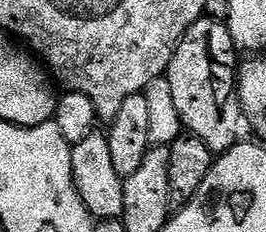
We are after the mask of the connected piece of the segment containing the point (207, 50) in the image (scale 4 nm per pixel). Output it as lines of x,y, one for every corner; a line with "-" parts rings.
209,18
197,20
192,26
188,26
184,38
176,46
176,54
172,54
172,62
167,66
165,74
168,86
172,89
172,103
175,104
176,110
180,114
183,129
189,135
200,138
200,142
204,142
204,146
208,146
208,150
215,154
226,152
239,143
238,127
243,127
244,124
242,108
238,104
235,69
233,67
230,69
229,58
222,56
217,42
214,41
214,36
225,37
227,32
227,25
223,21

